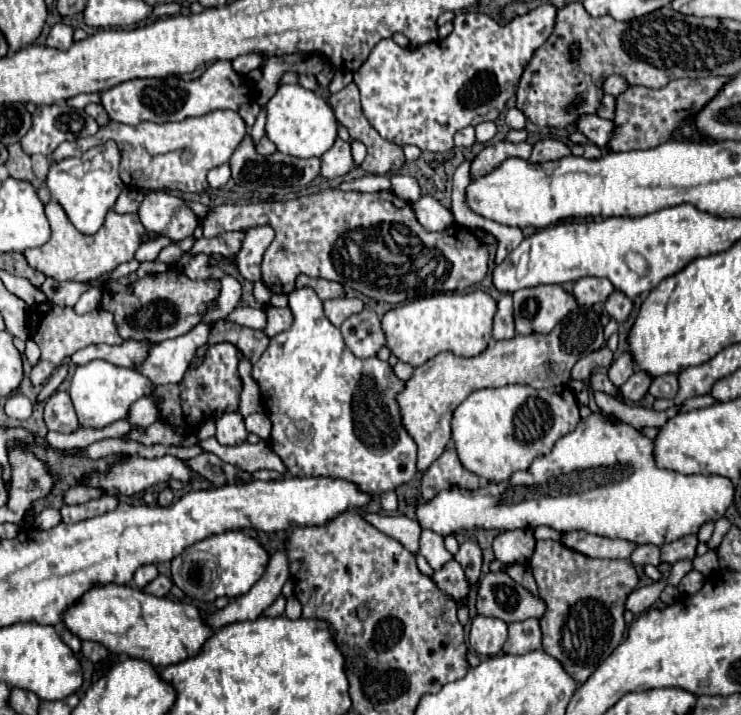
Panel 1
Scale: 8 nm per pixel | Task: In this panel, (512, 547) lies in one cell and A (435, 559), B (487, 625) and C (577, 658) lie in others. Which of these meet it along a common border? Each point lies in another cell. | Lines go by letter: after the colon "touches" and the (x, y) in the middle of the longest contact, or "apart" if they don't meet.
A: apart
B: apart
C: touches (532, 553)

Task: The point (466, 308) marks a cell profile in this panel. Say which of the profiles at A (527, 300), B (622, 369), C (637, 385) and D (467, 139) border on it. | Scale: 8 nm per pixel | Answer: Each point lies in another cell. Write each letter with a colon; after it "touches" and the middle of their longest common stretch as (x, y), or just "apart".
A: apart
B: apart
C: apart
D: apart

